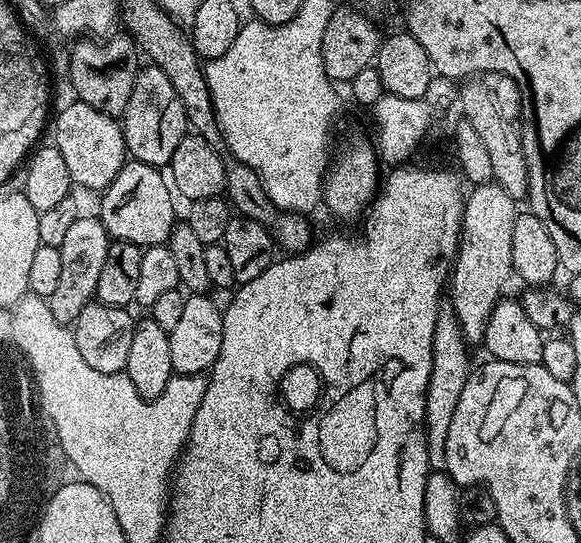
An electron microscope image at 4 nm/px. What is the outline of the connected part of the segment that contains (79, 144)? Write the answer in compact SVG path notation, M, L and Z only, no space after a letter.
M73 101L70 107L58 113L55 146L63 153L72 182L96 193L104 192L111 181L115 181L119 169L127 161L122 124L114 116L99 113L99 109L80 101Z

